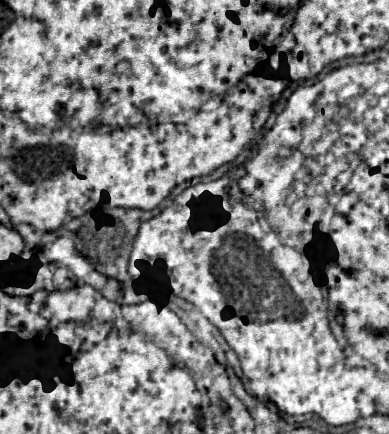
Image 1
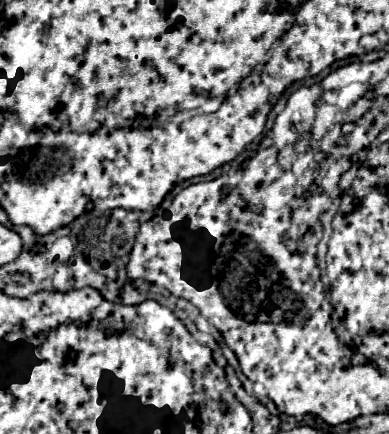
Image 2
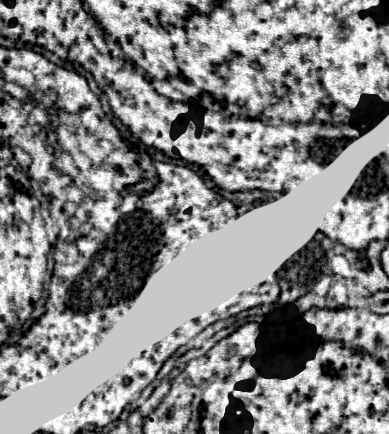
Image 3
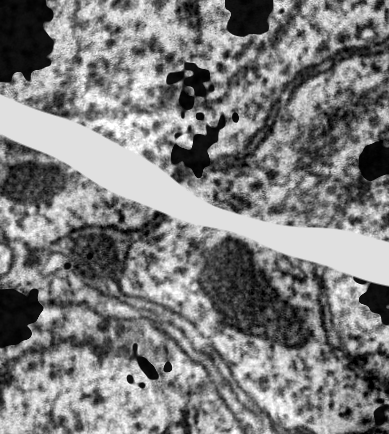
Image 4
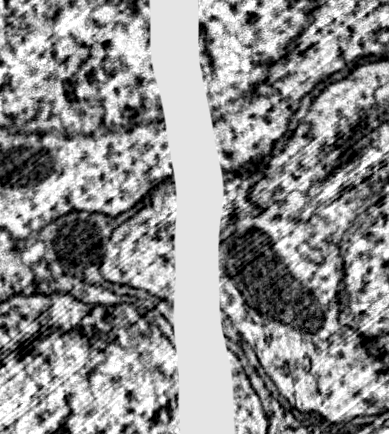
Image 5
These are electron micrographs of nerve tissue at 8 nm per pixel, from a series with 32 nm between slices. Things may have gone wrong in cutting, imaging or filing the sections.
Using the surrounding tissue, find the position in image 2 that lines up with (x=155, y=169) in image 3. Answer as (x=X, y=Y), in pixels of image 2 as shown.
(x=221, y=185)

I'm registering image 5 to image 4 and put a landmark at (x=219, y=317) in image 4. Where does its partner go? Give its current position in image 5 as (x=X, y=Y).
(x=244, y=304)

